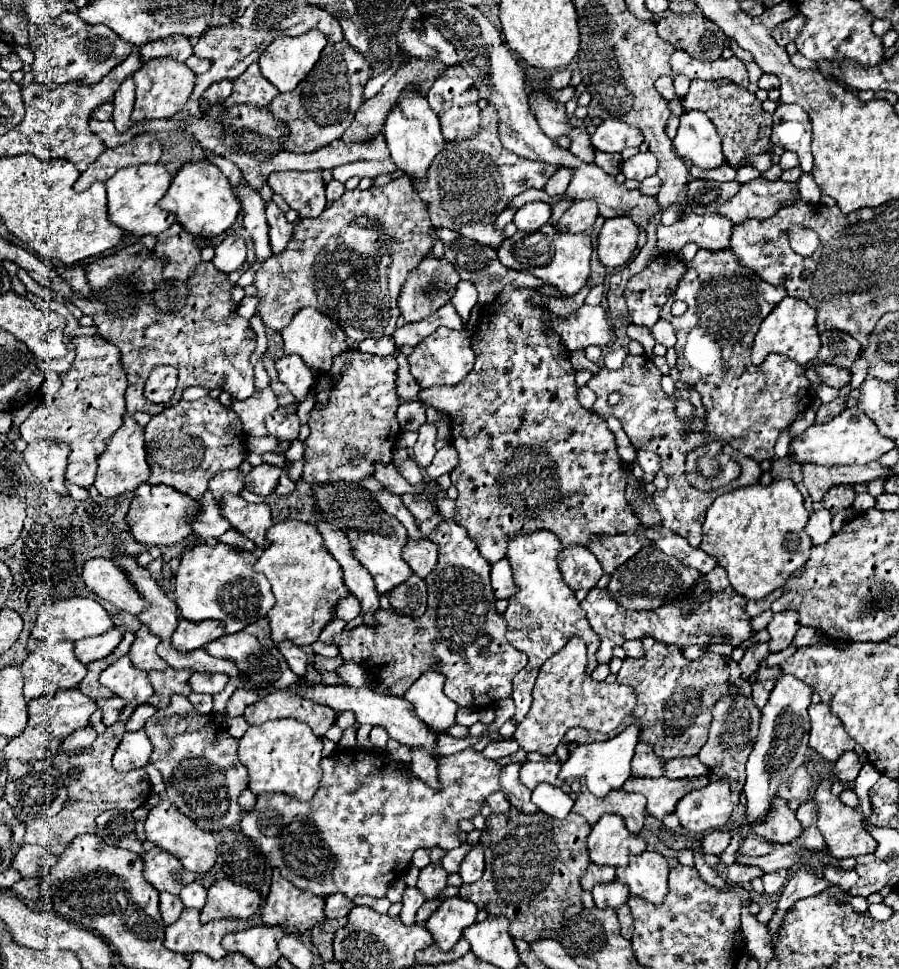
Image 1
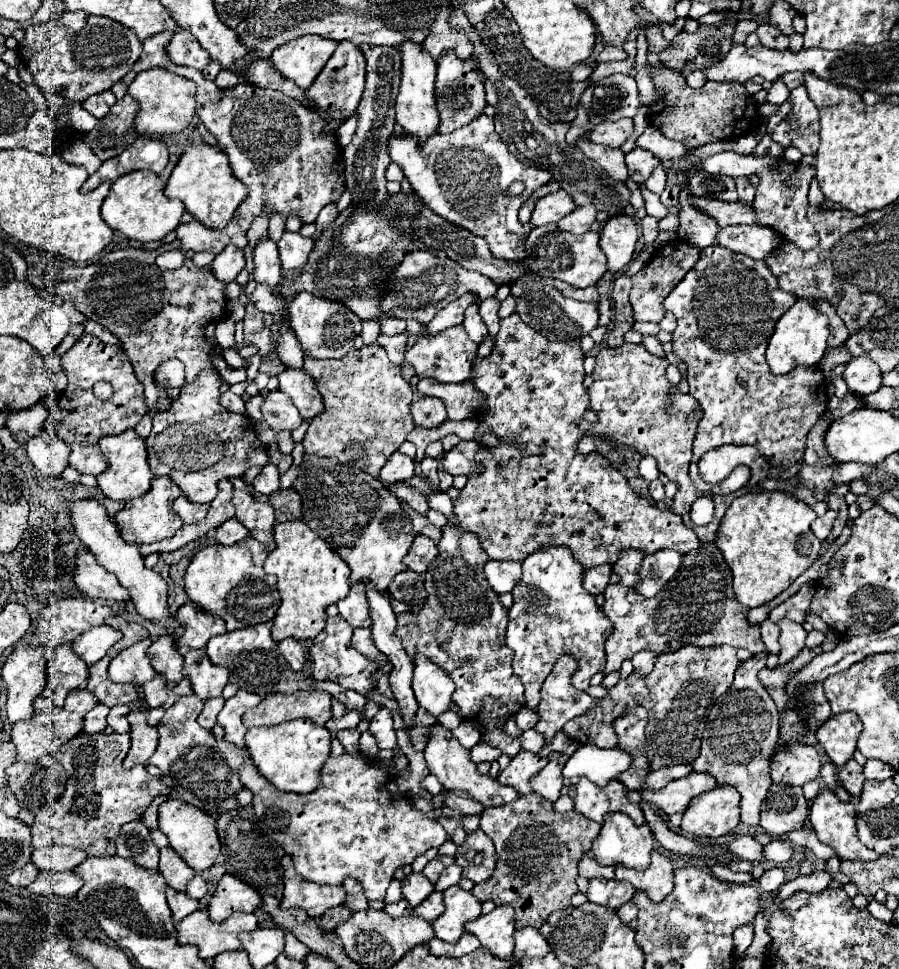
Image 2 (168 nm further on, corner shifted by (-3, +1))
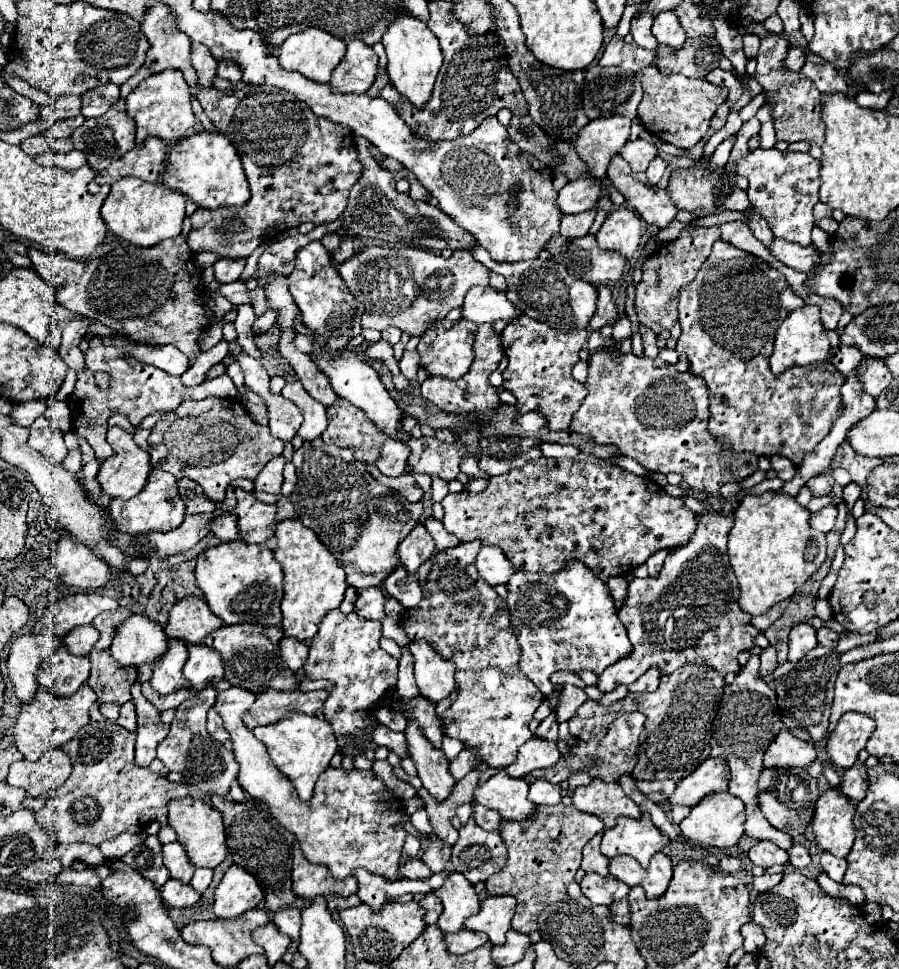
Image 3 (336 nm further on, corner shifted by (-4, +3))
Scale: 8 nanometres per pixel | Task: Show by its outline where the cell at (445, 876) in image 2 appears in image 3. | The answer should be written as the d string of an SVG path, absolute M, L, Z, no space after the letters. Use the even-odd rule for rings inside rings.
M357 868L353 872L353 876L359 880L357 896L361 898L361 902L369 904L373 910L381 910L387 904L389 898L397 898L397 896L403 896L407 893L429 894L435 892L445 882L445 878L449 876L449 870L433 874L431 878L424 881L397 878L397 880L391 882L391 880L387 880L383 876L377 876L377 874L373 874L365 868Z

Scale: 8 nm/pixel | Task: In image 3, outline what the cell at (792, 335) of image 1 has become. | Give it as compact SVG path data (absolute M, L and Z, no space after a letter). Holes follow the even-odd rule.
M803 306L795 312L791 312L783 324L779 326L777 330L777 336L775 336L775 350L773 350L773 356L771 356L771 372L773 374L781 374L793 366L807 366L807 364L813 364L820 360L820 363L829 372L835 372L835 367L829 362L829 338L825 334L825 328L821 324L821 318L819 318L819 310L817 306Z

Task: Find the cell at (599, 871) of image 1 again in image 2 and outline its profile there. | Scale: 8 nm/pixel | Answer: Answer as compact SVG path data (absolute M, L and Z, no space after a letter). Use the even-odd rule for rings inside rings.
M594 854L584 856L584 860L580 860L578 864L580 876L592 880L592 878L606 878L606 880L614 880L614 866L602 866L596 862Z

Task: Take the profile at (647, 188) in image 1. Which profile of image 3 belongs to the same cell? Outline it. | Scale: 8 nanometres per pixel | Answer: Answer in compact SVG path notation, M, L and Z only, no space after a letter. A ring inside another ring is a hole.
M655 156L655 158L651 160L647 172L645 172L647 178L649 178L649 182L651 182L651 184L657 184L657 182L663 178L665 168L667 168L667 162L665 162L661 156Z

